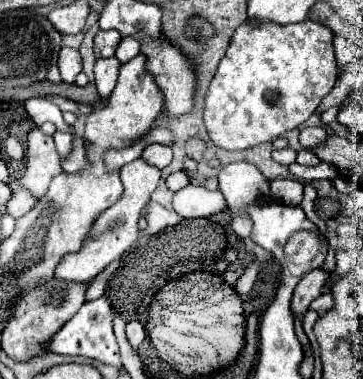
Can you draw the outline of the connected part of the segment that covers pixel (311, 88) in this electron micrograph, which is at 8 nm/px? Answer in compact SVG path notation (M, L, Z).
M245 20L235 30L205 96L203 118L209 138L225 150L271 142L303 124L333 90L335 82L333 32L327 26L319 22L263 24Z

